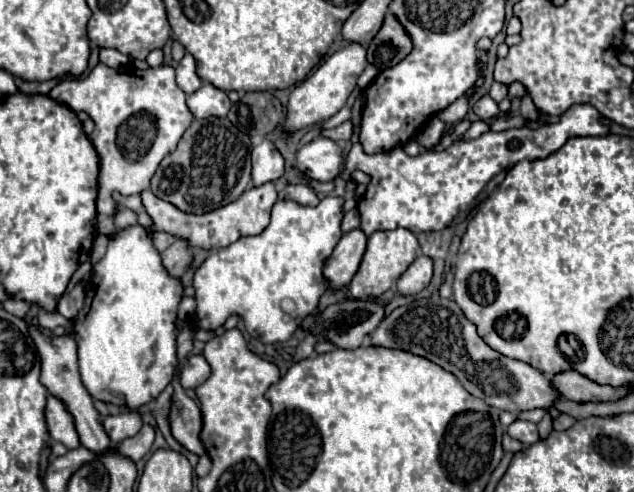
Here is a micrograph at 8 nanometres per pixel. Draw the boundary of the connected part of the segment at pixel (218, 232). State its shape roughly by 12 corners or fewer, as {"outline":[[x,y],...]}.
{"outline":[[249,188],[201,216],[143,190],[149,232],[213,250],[269,226],[277,190]]}

